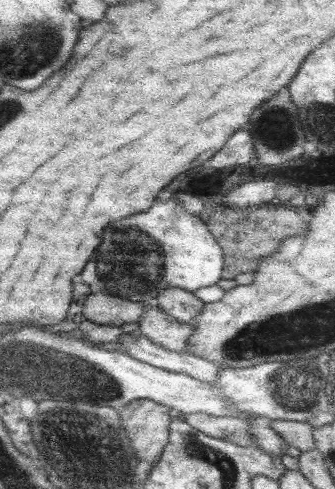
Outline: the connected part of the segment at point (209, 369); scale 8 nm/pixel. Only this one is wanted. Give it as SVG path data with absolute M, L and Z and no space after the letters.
M122 335L118 345L122 345L124 353L134 357L136 361L148 363L156 369L164 369L170 373L180 373L186 377L192 377L196 381L214 385L220 373L220 367L212 361L206 361L202 357L196 355L184 355L184 353L174 353L168 351L164 347L158 347L154 343L150 343L146 337L130 337L130 335Z

